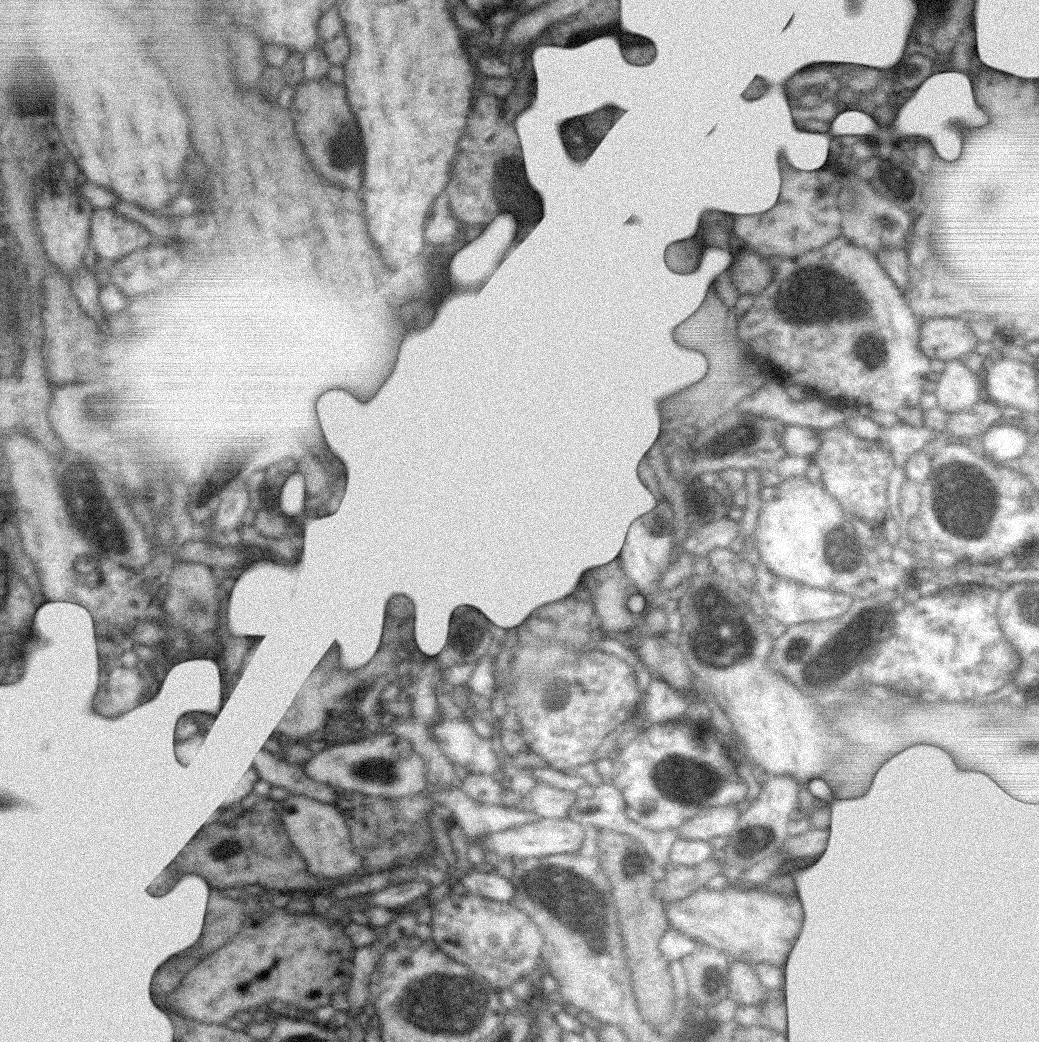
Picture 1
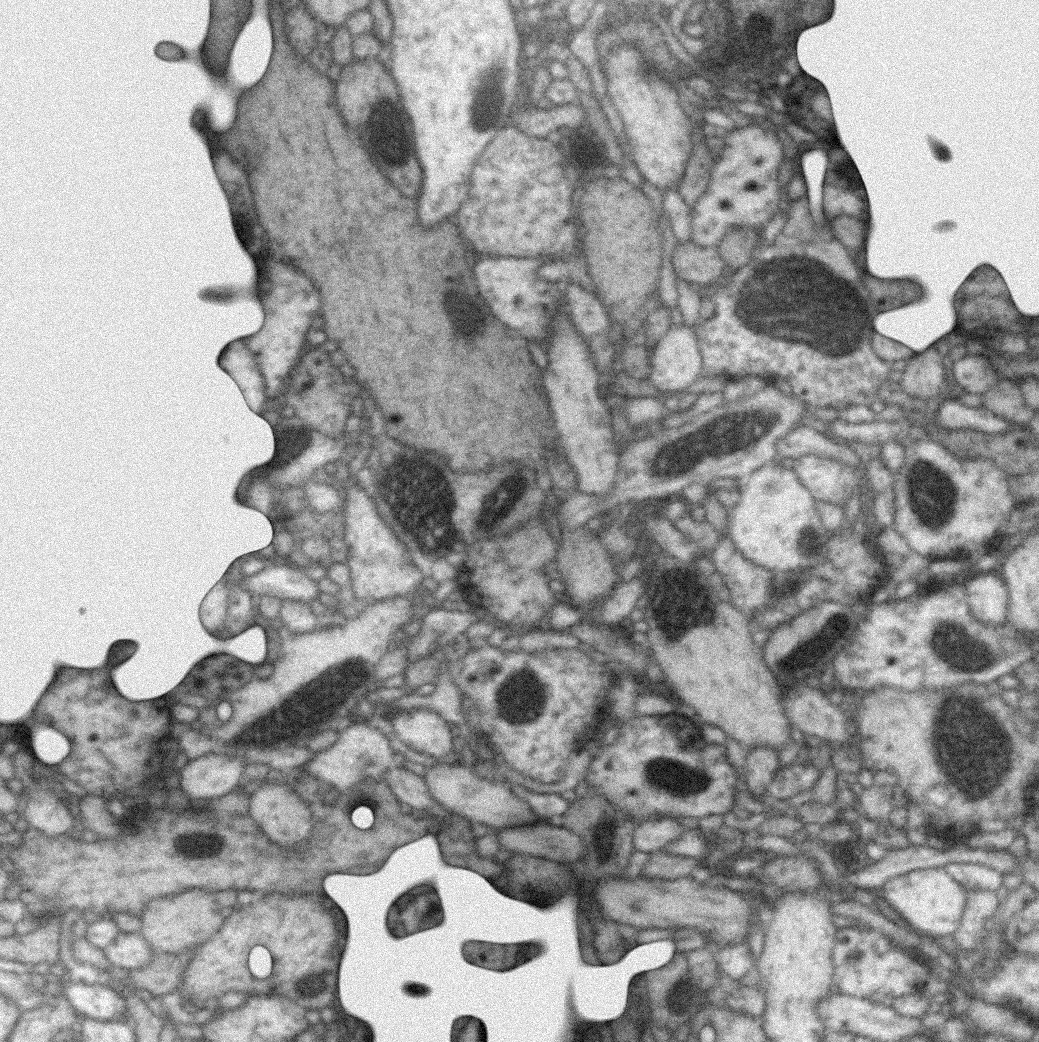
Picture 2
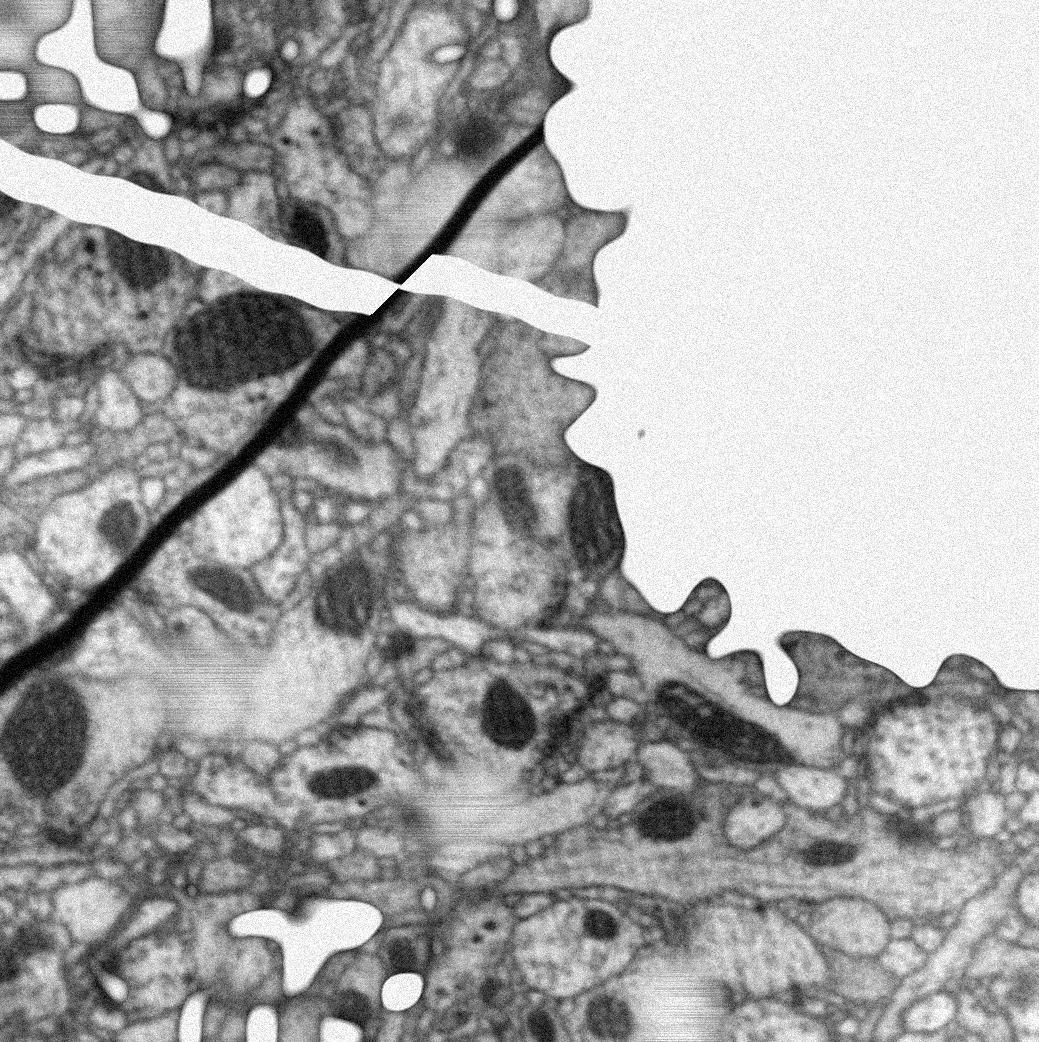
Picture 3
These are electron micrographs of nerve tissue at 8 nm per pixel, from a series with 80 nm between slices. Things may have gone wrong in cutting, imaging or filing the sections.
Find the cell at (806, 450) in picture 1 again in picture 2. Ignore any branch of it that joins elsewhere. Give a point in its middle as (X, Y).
(805, 441)

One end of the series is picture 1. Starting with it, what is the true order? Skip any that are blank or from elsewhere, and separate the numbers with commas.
1, 2, 3

